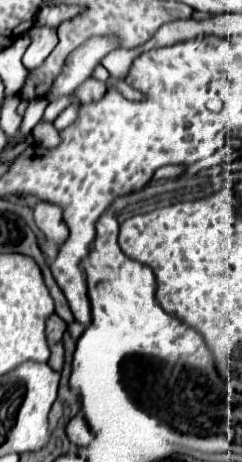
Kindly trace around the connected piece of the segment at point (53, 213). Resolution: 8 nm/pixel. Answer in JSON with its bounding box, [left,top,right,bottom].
[34,203,66,257]

